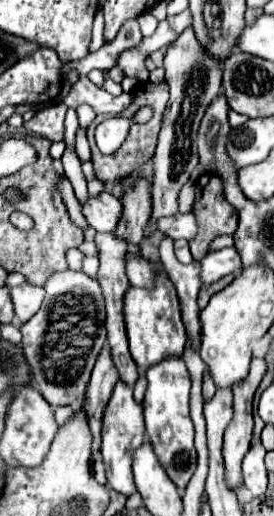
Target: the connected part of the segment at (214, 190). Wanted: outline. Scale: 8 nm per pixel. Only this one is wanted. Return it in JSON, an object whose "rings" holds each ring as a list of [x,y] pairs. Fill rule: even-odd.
{"rings":[[[206,173],[196,181],[192,213],[198,223],[198,233],[188,243],[192,257],[198,261],[208,253],[210,243],[218,235],[232,235],[238,225],[238,211],[222,199],[222,181],[218,175]]]}

